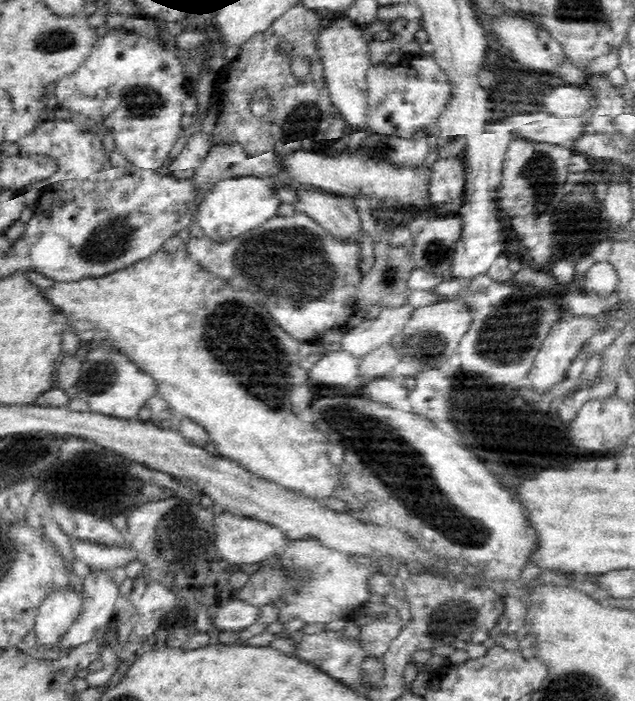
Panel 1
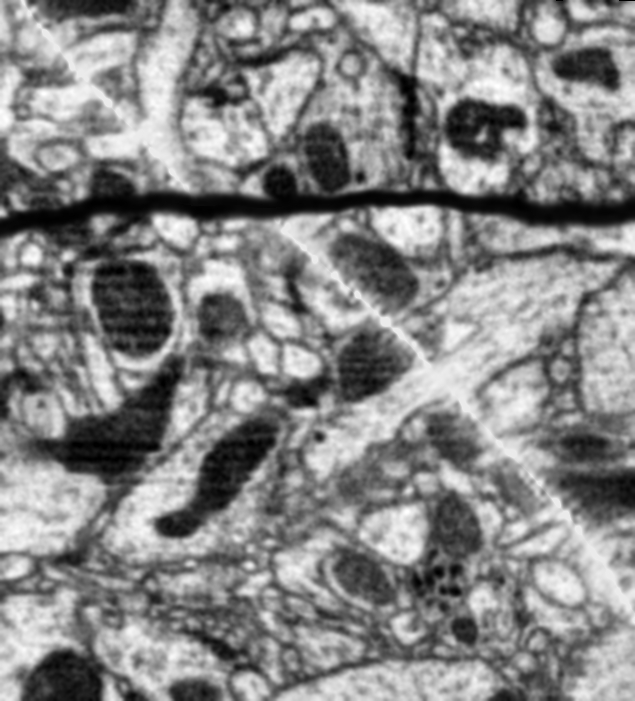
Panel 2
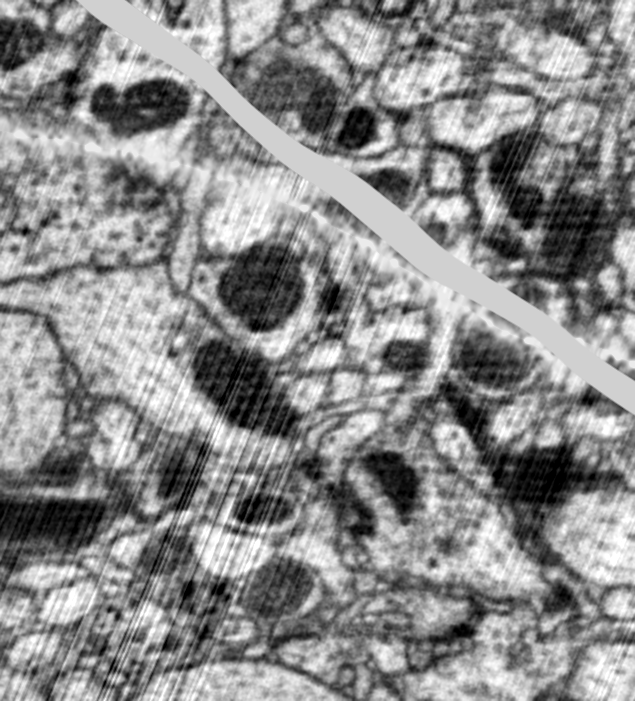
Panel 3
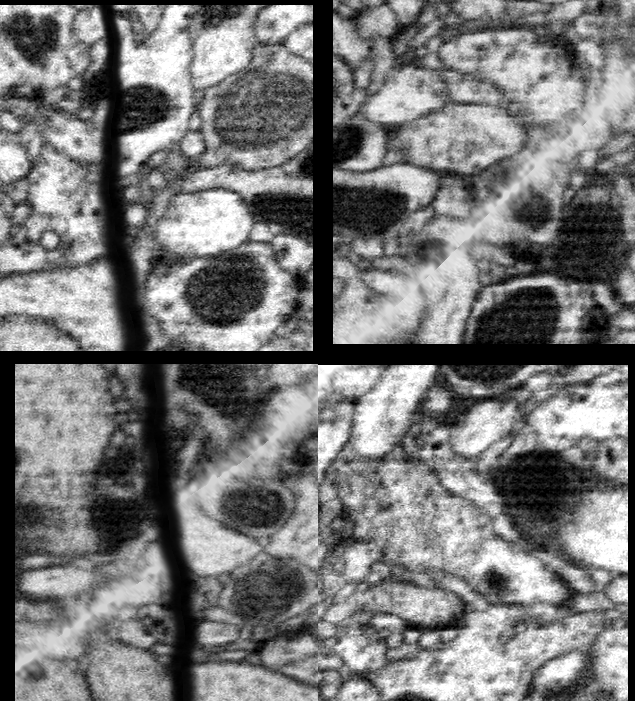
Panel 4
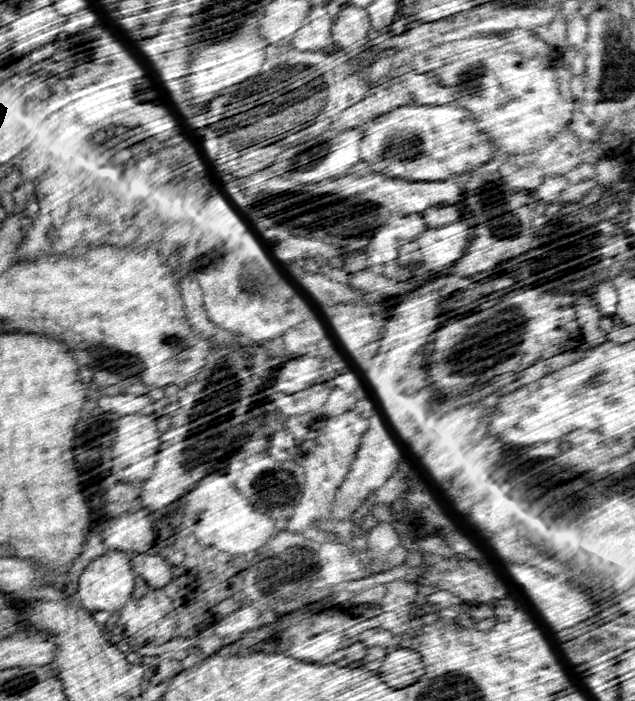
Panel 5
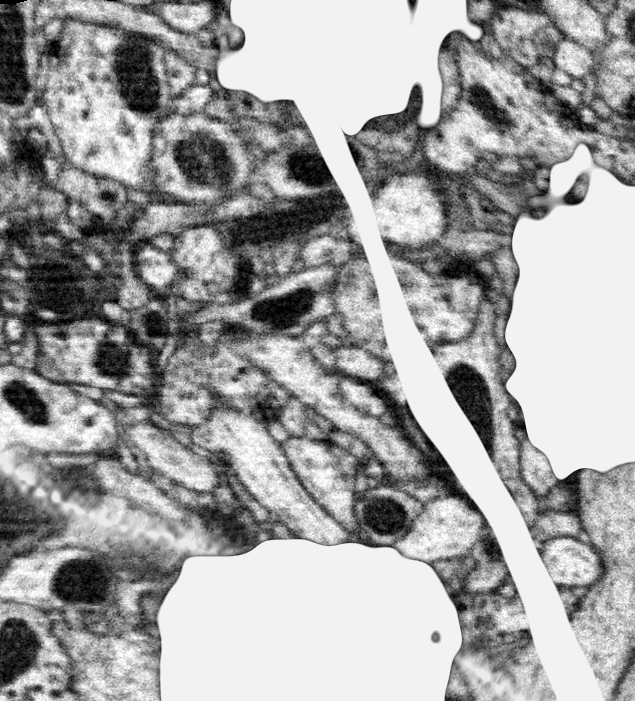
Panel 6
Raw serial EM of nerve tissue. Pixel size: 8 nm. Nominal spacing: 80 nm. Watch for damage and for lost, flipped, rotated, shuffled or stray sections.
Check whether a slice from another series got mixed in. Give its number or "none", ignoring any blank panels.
none

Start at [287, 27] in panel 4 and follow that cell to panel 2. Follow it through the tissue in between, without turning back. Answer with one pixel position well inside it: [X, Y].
[315, 17]

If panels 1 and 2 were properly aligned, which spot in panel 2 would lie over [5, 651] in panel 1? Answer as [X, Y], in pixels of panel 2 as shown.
[626, 630]

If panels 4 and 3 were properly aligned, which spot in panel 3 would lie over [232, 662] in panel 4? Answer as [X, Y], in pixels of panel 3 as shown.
[248, 660]

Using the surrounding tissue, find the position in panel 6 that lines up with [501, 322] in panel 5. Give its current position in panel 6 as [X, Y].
[112, 345]

